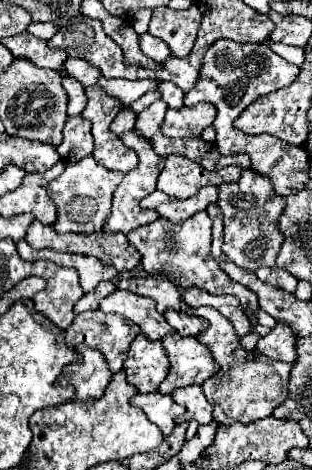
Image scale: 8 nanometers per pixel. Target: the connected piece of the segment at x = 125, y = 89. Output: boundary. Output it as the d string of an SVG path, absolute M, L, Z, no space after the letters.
M100 78L98 84L124 106L138 100L142 94L156 88L156 80L126 80L126 78Z

